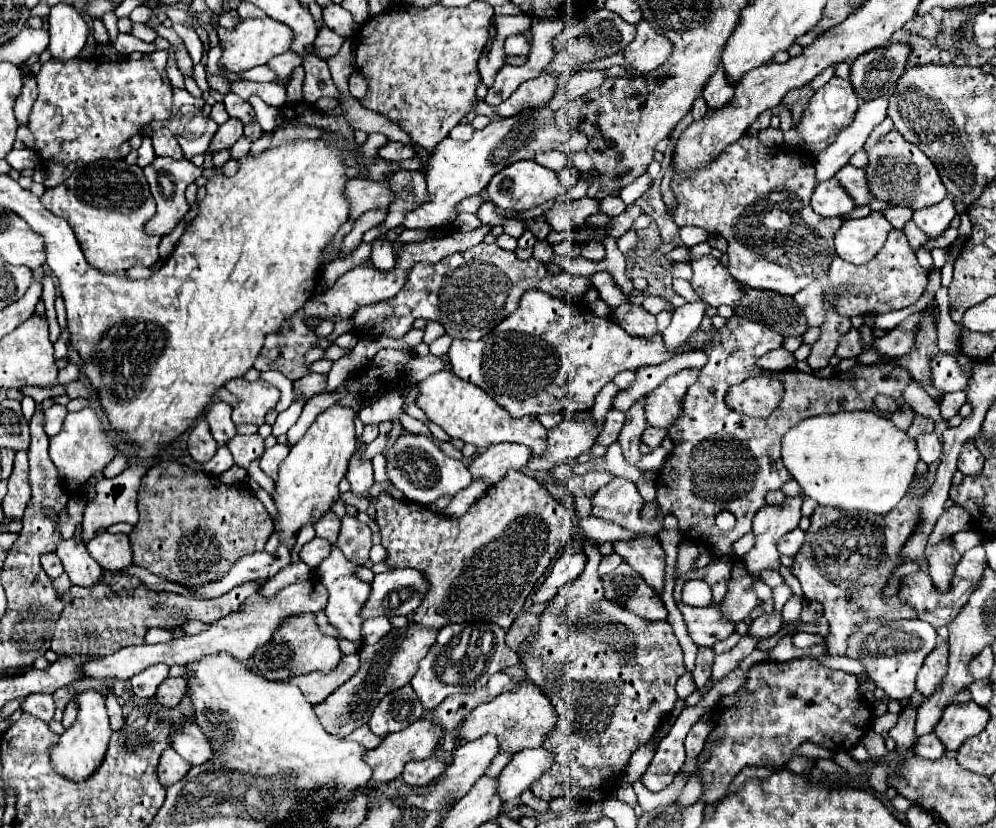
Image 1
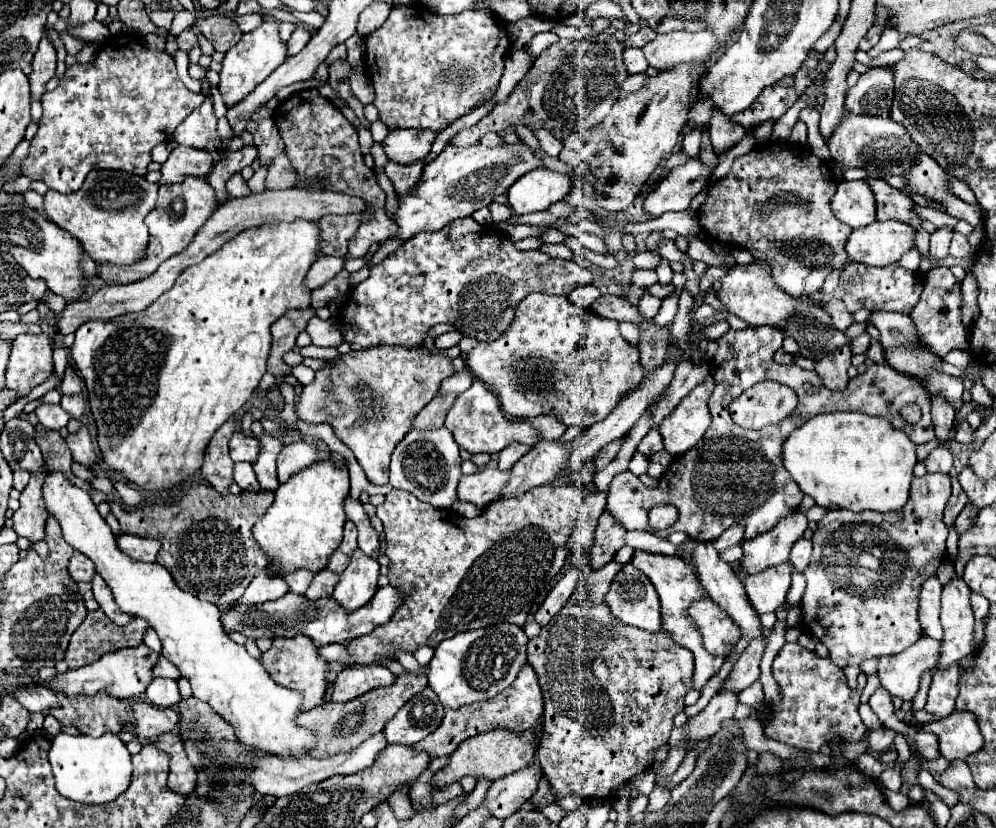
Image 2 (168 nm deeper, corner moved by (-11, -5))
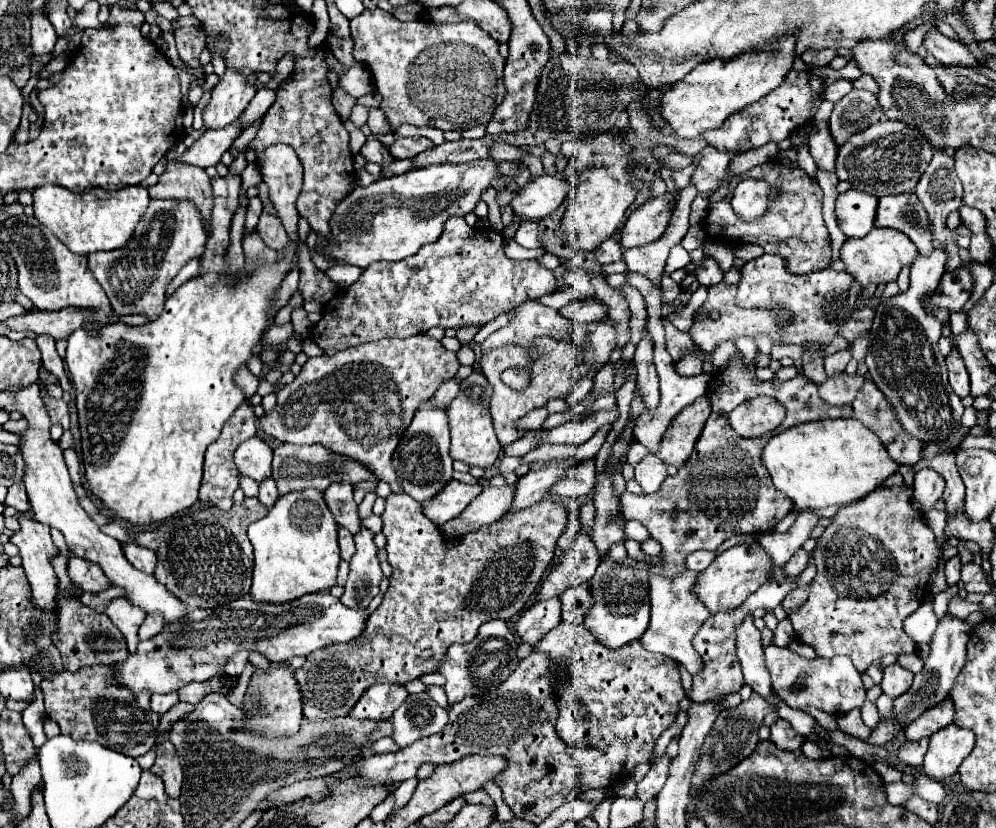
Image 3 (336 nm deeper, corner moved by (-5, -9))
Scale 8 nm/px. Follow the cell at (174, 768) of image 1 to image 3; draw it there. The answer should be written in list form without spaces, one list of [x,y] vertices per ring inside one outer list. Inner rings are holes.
[[[165,740],[165,742],[155,744],[155,752],[157,752],[157,758],[155,758],[155,764],[151,766],[151,770],[163,778],[165,792],[171,798],[179,798],[181,784],[183,784],[183,770],[181,770],[179,758],[177,758],[175,746],[169,740]]]

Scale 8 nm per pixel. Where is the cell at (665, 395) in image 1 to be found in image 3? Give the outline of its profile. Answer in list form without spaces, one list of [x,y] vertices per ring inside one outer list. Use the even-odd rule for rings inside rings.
[[[701,396],[691,406],[683,408],[659,444],[659,458],[665,464],[681,468],[683,462],[689,458],[709,414],[711,404],[707,396]]]

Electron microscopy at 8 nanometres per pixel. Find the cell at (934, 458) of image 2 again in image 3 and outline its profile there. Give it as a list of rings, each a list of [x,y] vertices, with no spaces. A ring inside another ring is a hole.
[[[923,468],[915,474],[915,492],[913,492],[913,504],[921,512],[927,512],[941,496],[945,490],[943,476],[931,468]]]

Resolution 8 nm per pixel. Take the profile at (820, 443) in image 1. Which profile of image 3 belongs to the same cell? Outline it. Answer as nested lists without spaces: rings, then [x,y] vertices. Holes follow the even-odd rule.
[[[855,418],[817,420],[797,424],[775,434],[763,450],[763,462],[773,484],[783,490],[797,508],[847,506],[883,486],[883,482],[899,470],[875,434]]]

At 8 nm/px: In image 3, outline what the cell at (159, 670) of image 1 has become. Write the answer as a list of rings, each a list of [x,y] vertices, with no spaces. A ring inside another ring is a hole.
[[[167,692],[167,694],[153,694],[151,696],[151,710],[157,714],[165,714],[171,706],[175,706],[179,702],[175,692]]]

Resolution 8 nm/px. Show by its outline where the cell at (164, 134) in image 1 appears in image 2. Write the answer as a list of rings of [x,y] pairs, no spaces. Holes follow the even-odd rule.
[[[177,146],[167,162],[161,166],[161,180],[159,184],[173,184],[173,182],[183,182],[187,176],[203,178],[211,172],[213,166],[213,156],[207,150],[199,148],[189,148],[189,146]]]

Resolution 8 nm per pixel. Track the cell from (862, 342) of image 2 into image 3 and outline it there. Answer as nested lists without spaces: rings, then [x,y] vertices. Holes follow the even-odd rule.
[[[843,350],[843,352],[835,352],[835,354],[827,356],[827,358],[825,358],[825,372],[827,372],[829,376],[843,372],[851,358],[853,358],[851,350]]]

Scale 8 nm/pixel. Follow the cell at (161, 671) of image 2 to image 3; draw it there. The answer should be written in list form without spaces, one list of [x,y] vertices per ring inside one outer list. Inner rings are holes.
[[[191,682],[191,684],[187,684],[187,686],[181,686],[181,688],[177,690],[177,694],[179,694],[179,700],[197,704],[205,694],[209,694],[209,690],[207,690],[203,684],[199,684],[199,682]]]

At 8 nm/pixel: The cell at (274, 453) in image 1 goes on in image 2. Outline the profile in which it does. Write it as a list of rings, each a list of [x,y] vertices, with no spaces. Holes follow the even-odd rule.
[[[291,442],[287,444],[279,456],[277,456],[277,472],[279,472],[279,482],[287,482],[293,474],[299,470],[305,470],[317,462],[319,450],[313,442]]]

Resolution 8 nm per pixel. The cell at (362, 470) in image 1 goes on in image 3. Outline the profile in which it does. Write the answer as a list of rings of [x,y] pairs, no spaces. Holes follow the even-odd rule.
[[[417,334],[411,338],[383,338],[379,342],[361,344],[355,348],[341,350],[333,356],[317,356],[303,364],[301,374],[277,392],[277,406],[271,414],[265,414],[259,424],[265,434],[291,444],[323,444],[325,448],[357,460],[367,466],[379,480],[385,480],[393,492],[399,492],[397,476],[391,466],[391,456],[405,434],[415,410],[427,402],[437,388],[451,380],[459,368],[455,352],[441,346],[439,340]]]

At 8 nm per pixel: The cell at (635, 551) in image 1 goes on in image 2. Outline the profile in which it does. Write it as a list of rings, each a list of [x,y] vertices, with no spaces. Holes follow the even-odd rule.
[[[635,550],[633,555],[633,566],[639,568],[641,572],[645,572],[645,576],[653,582],[659,600],[661,600],[661,630],[667,632],[671,636],[671,640],[675,644],[681,644],[683,648],[691,650],[693,658],[695,658],[695,676],[693,676],[693,688],[701,690],[709,678],[713,678],[725,660],[721,656],[713,656],[703,648],[703,638],[701,632],[697,628],[697,624],[693,622],[693,618],[689,616],[687,608],[691,606],[693,600],[699,600],[703,596],[703,586],[701,580],[697,576],[697,572],[693,572],[691,562],[679,558],[679,556],[663,556],[663,554],[649,554],[647,551]]]

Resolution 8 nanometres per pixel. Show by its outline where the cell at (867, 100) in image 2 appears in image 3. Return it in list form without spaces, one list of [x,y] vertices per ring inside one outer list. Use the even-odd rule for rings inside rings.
[[[851,90],[833,108],[833,114],[829,118],[831,134],[841,146],[849,136],[879,122],[879,118],[881,106],[877,96],[869,90]]]

